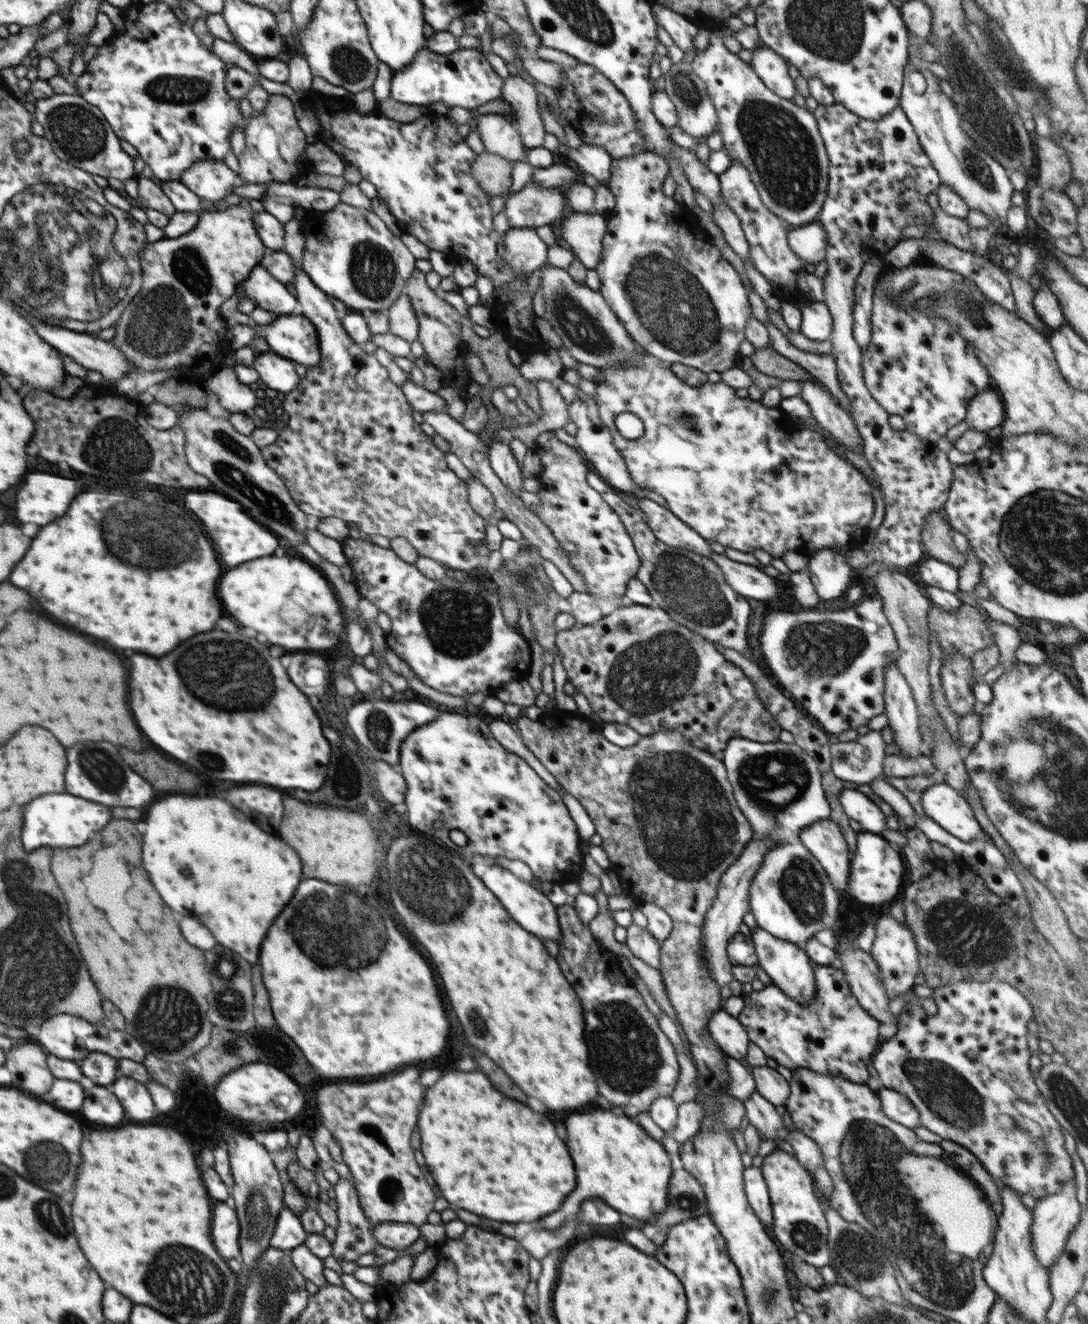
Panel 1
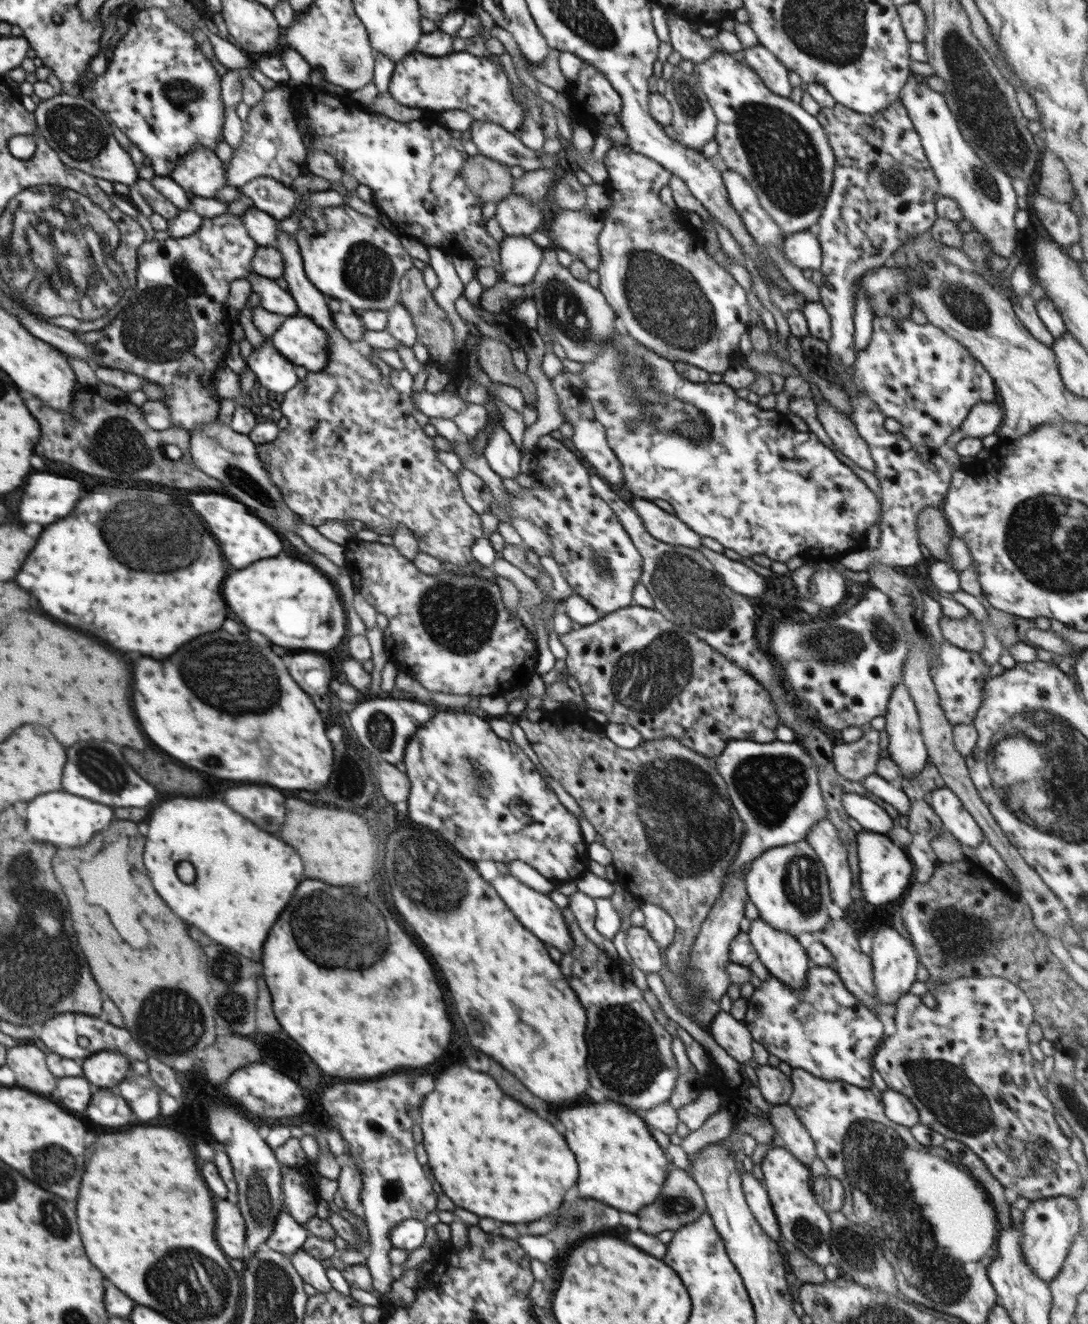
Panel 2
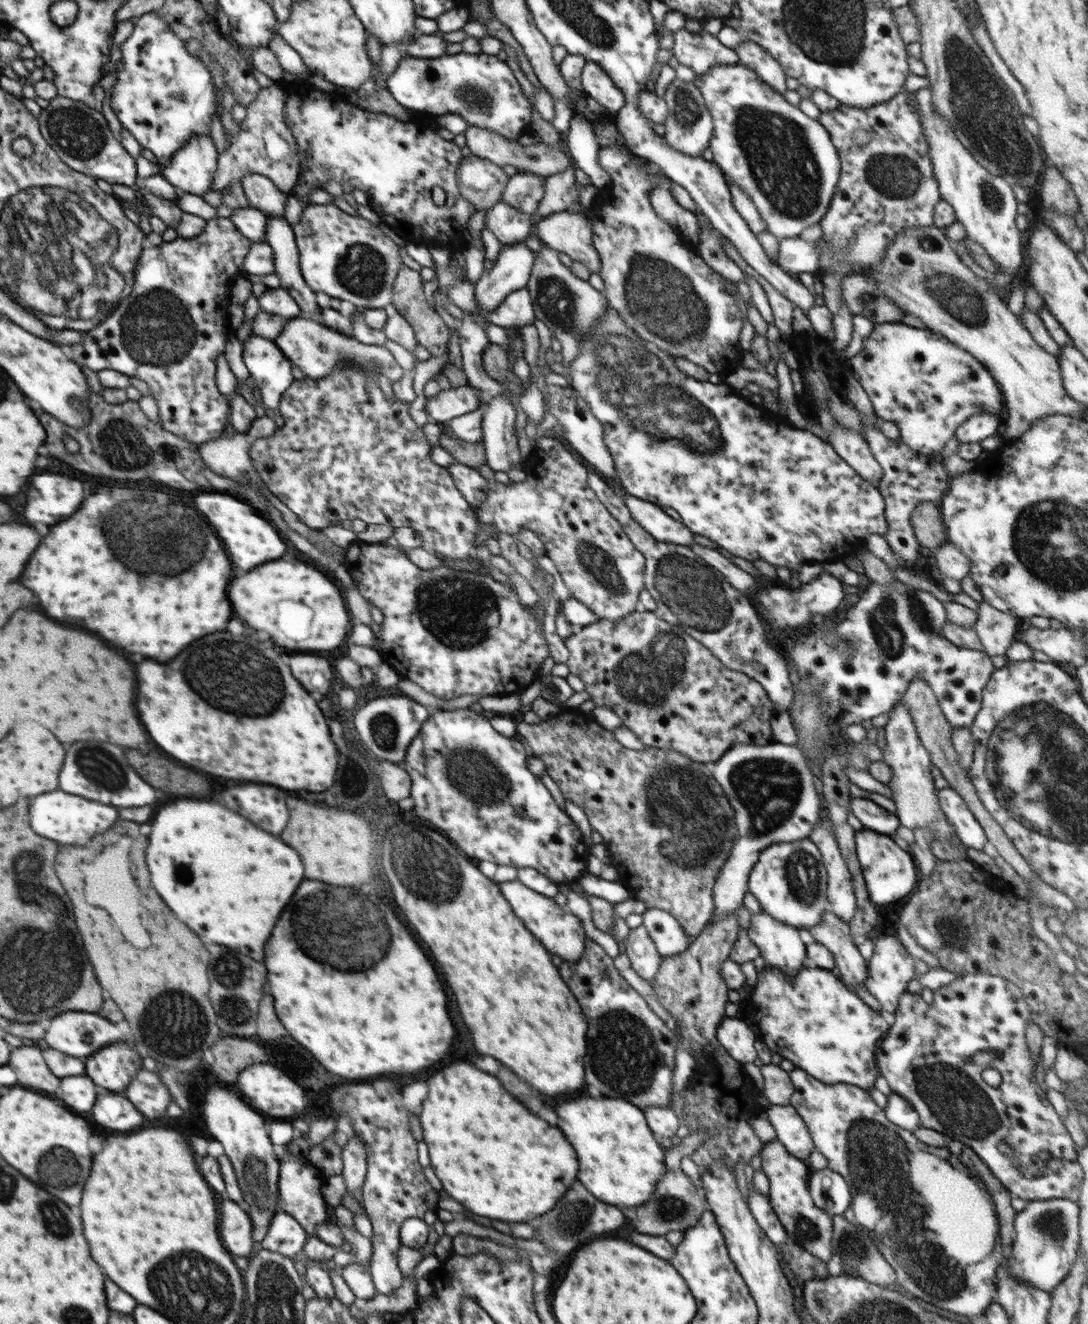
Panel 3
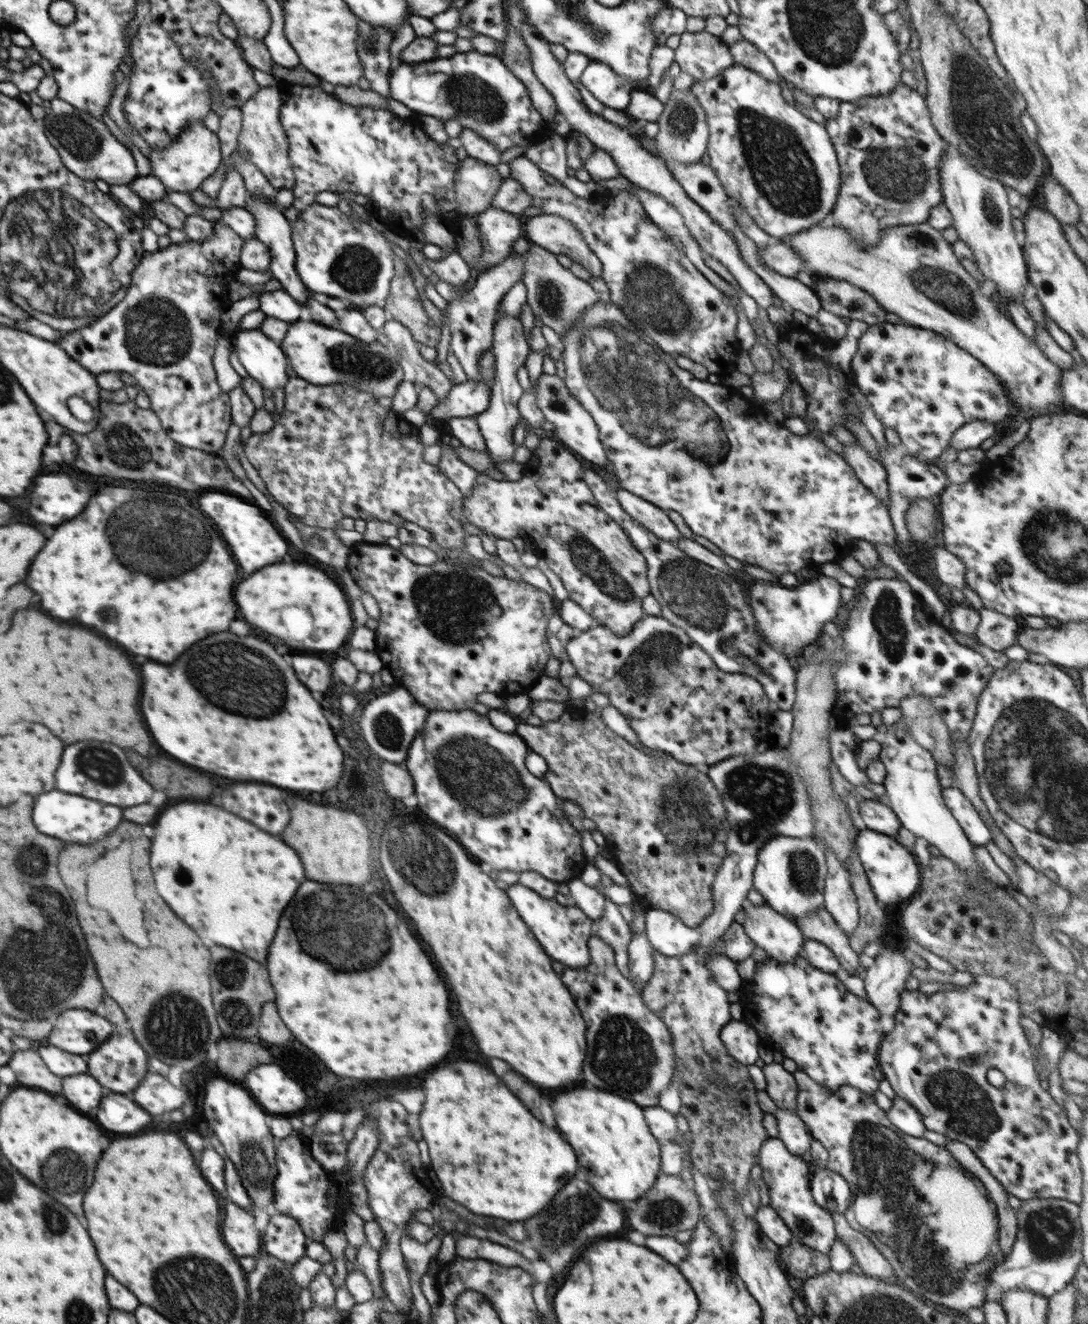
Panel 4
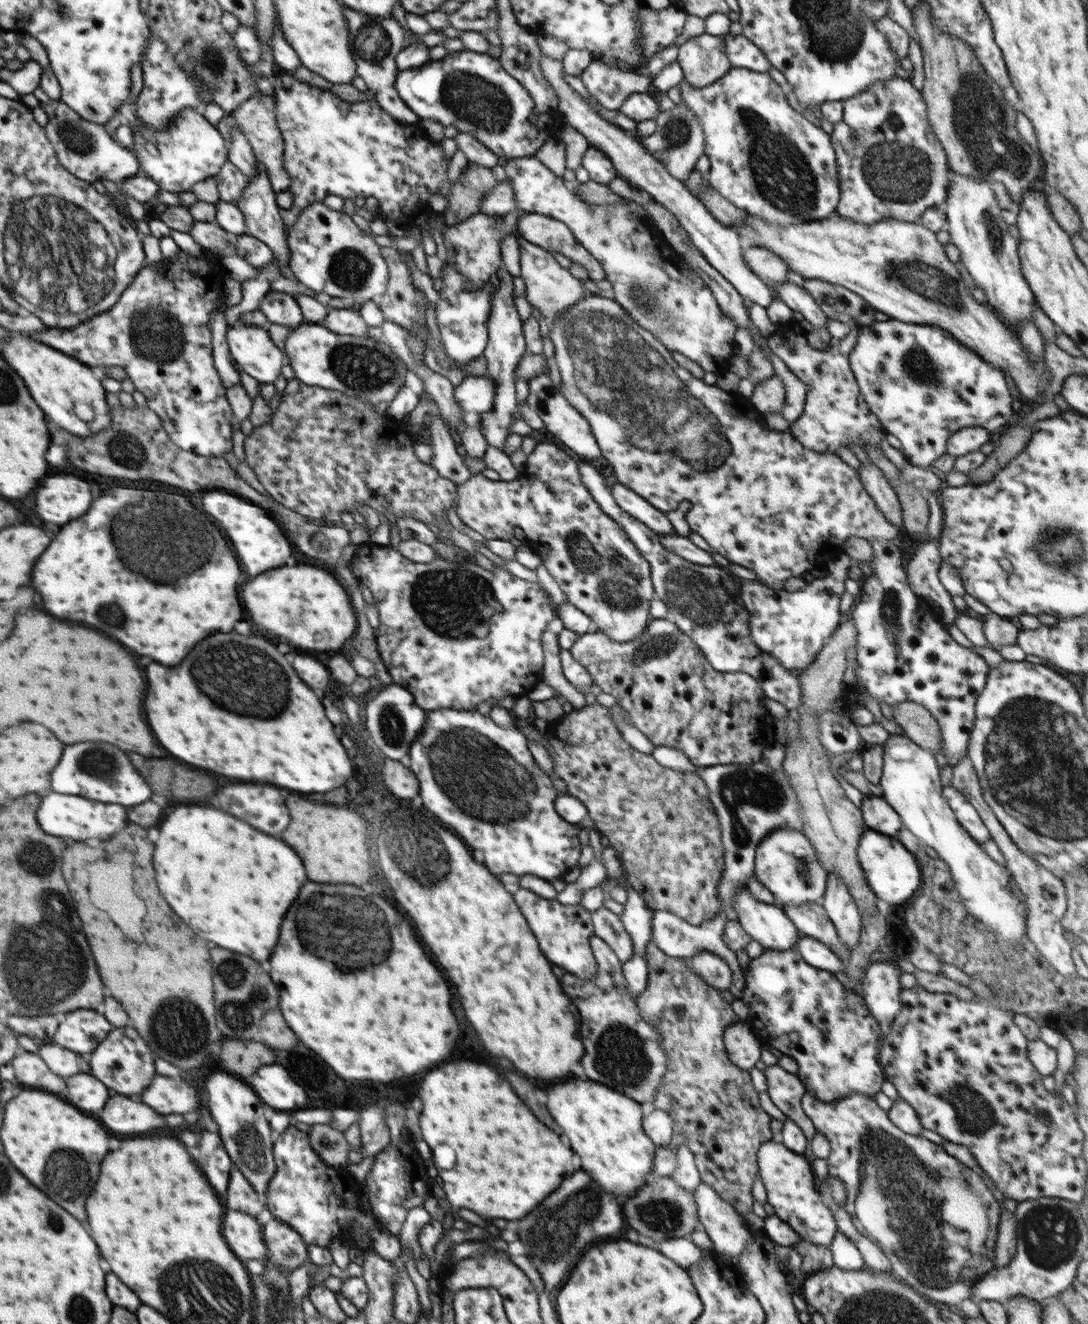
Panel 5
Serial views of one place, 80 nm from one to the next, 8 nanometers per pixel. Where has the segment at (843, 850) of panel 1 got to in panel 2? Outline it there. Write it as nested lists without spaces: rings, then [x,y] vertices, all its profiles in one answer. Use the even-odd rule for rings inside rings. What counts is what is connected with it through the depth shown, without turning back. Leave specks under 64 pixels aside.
[[[822,819],[812,826],[805,839],[824,865],[833,903],[848,914],[853,900],[852,871],[836,827],[830,819]]]

